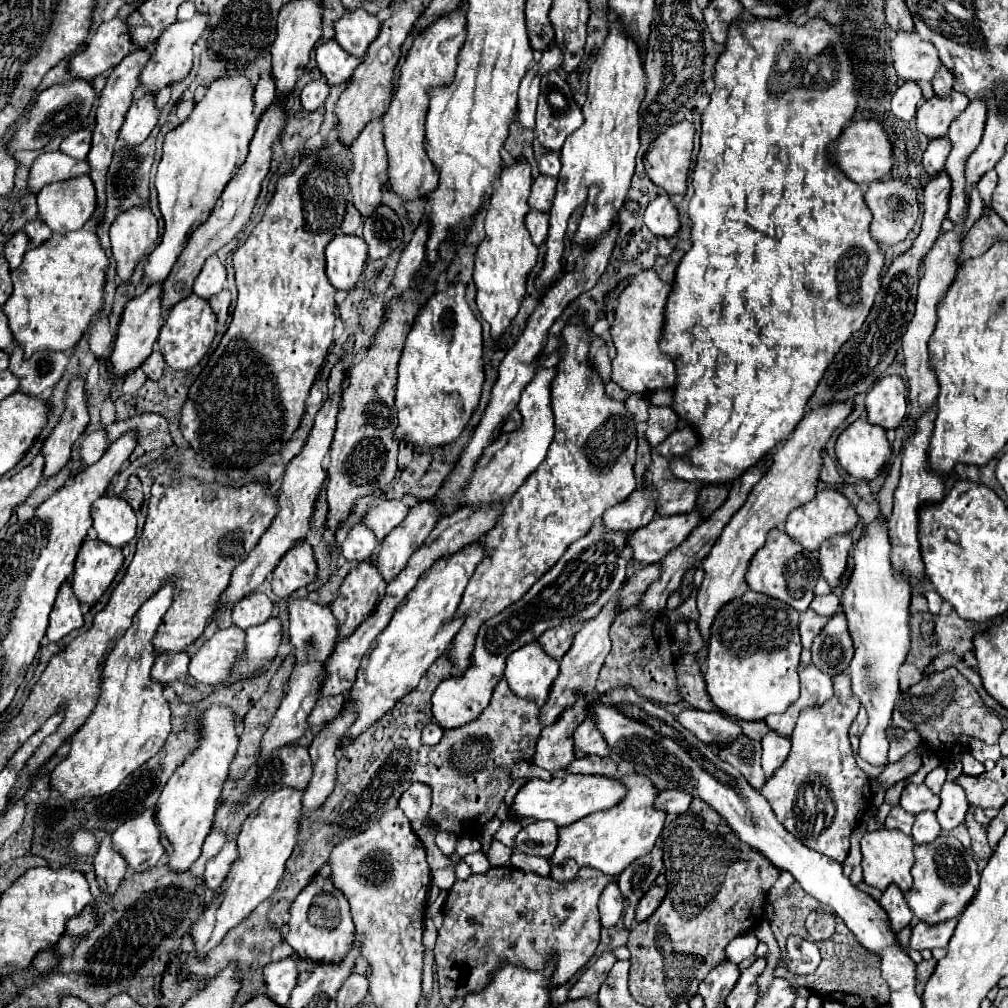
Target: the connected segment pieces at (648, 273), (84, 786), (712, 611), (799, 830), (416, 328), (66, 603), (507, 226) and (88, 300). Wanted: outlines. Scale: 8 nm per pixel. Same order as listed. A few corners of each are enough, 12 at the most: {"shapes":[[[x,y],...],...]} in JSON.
{"shapes":[[[645,270],[619,294],[611,380],[651,394],[673,388],[659,350],[671,284]],[[151,596],[111,650],[97,706],[49,786],[113,792],[163,746],[171,712],[149,678],[175,596]],[[855,402],[809,410],[703,560],[699,632],[741,598],[767,532],[815,498]],[[849,674],[799,714],[759,790],[783,828],[839,864],[871,802],[847,736]],[[457,280],[415,316],[397,436],[459,438],[479,404],[481,324]],[[69,582],[59,588],[49,614],[47,638],[61,640],[83,626]],[[507,166],[475,252],[477,308],[493,340],[525,298],[537,246],[531,166]],[[85,228],[11,272],[25,358],[71,350],[103,308],[109,260]]]}

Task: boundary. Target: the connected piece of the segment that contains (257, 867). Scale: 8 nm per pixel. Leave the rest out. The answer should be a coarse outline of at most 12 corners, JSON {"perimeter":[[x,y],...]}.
{"perimeter":[[301,790],[245,820],[217,898],[191,924],[205,958],[269,898],[297,844]]}

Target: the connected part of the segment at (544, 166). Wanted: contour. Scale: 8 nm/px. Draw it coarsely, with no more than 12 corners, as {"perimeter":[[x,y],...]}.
{"perimeter":[[557,152],[537,158],[539,172],[557,176],[561,170]]}

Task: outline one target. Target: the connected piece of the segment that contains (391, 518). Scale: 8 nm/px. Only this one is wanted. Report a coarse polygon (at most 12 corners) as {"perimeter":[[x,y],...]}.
{"perimeter":[[381,500],[365,512],[365,524],[381,542],[403,522],[409,506]]}

